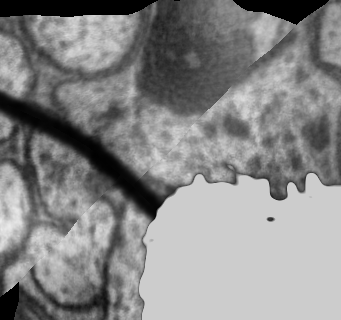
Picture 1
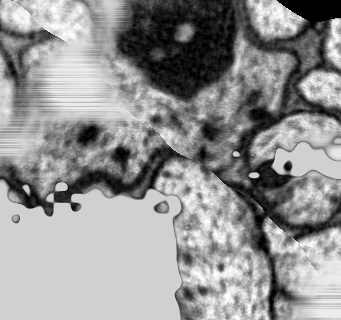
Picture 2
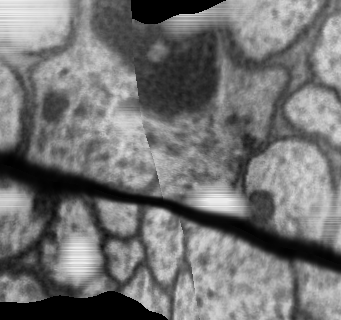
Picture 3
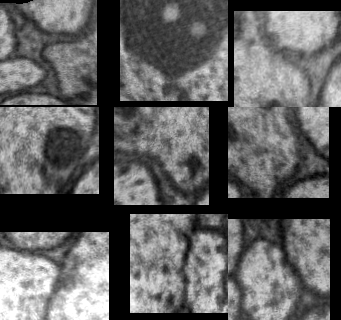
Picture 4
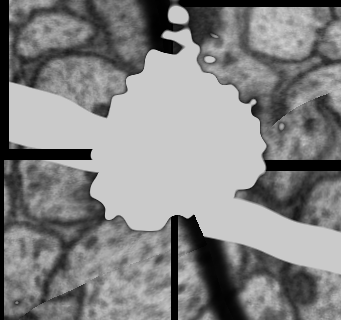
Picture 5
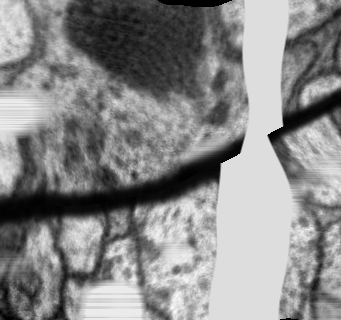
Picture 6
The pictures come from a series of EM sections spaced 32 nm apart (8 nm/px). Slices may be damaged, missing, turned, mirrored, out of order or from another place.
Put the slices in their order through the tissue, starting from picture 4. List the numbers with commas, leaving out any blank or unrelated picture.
4, 2, 3, 1, 5, 6

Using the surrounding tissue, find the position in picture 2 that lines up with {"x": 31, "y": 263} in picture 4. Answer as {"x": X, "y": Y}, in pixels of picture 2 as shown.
{"x": 311, "y": 242}

